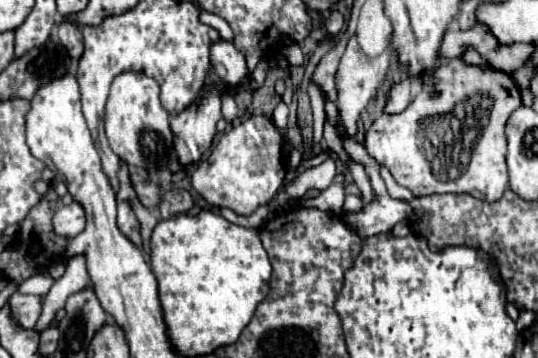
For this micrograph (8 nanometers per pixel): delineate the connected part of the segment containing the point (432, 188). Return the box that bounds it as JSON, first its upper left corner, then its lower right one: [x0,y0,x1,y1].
[364,58,520,202]

